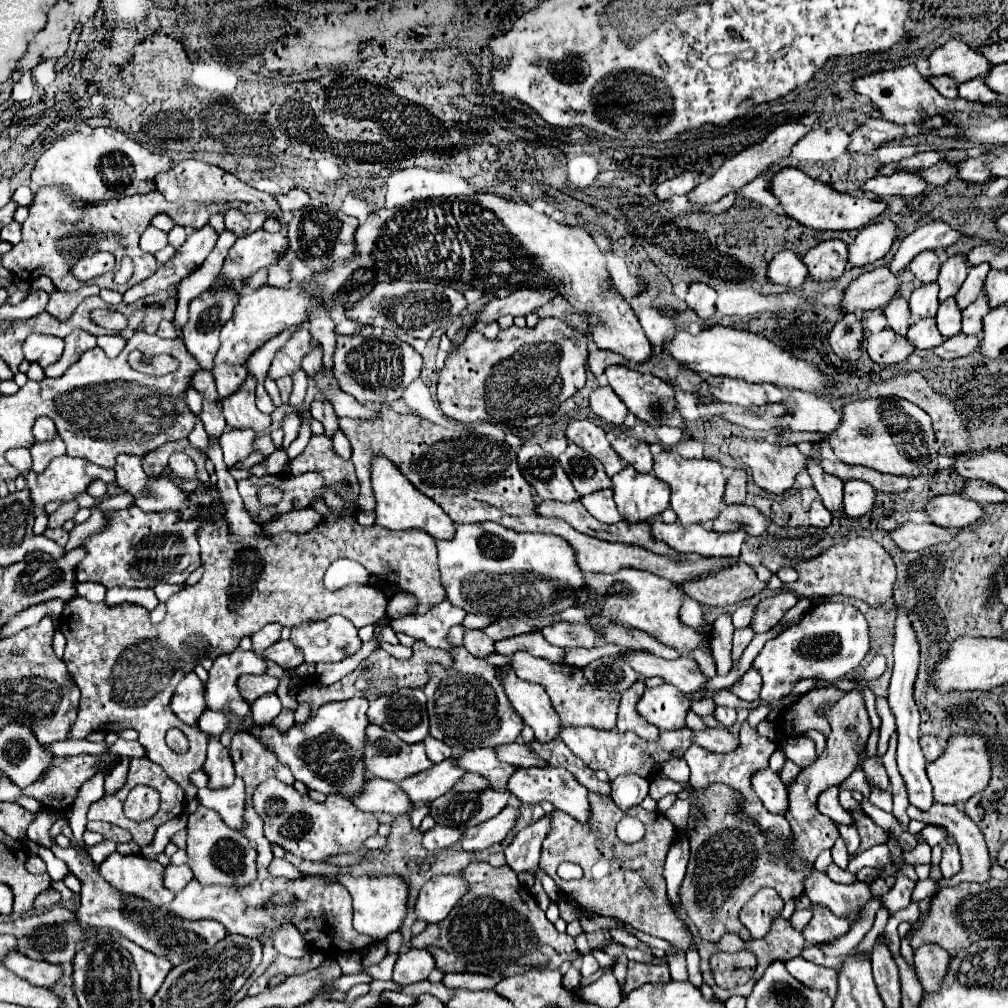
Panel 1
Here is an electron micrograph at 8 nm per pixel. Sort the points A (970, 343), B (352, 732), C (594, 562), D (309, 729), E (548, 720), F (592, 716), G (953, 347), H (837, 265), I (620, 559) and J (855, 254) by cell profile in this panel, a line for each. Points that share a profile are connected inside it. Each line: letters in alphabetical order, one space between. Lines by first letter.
A G
B D
C I
E
F
H
J

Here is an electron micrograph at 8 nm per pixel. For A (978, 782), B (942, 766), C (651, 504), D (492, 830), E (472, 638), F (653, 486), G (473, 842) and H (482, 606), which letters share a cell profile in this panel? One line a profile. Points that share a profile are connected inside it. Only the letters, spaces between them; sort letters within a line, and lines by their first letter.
A B
C F
D G
E
H

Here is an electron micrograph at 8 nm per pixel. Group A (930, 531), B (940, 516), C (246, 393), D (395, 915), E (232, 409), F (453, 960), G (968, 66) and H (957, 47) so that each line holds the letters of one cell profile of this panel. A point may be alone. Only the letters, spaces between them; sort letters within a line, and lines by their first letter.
A
B
C E
D
F
G H

